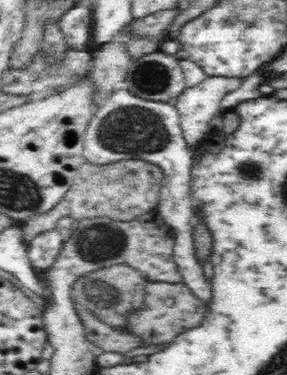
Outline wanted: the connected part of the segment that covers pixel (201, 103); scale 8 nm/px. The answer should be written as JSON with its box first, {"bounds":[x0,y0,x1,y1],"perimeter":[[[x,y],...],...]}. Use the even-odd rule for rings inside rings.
{"bounds":[175,76,241,146],"perimeter":[[[211,76],[197,86],[187,87],[175,102],[180,115],[180,126],[185,141],[190,146],[201,142],[210,131],[213,118],[221,118],[224,110],[221,100],[241,85],[239,78]]]}

